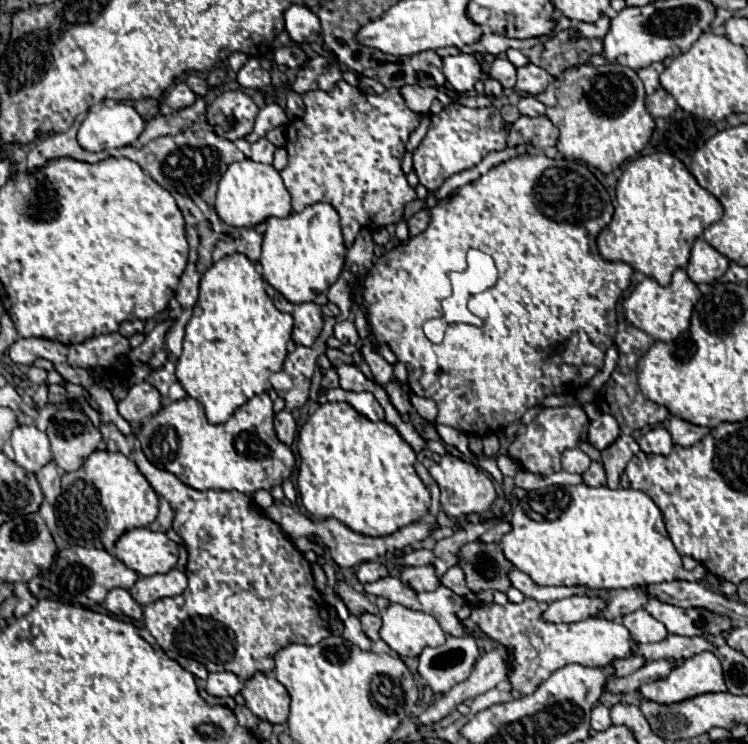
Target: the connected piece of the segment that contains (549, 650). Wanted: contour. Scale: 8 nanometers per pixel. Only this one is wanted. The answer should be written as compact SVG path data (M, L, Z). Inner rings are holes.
M526 598L520 604L508 602L504 606L498 606L494 602L490 604L480 604L472 610L472 616L466 622L466 626L470 630L480 628L482 634L486 634L488 638L496 640L500 646L506 646L512 650L512 674L510 674L510 682L512 688L516 692L520 692L522 696L532 694L544 680L548 680L548 676L568 664L582 664L582 666L590 666L590 668L598 668L604 664L614 662L620 656L628 656L634 650L634 642L628 636L628 630L616 622L616 620L604 620L604 618L586 618L580 622L572 622L572 624L548 624L544 620L540 620L540 612L544 612L548 604L536 604L536 600ZM530 634L534 634L536 638L540 638L540 646L534 646L530 640ZM530 666L534 668L534 676L528 678L528 670Z

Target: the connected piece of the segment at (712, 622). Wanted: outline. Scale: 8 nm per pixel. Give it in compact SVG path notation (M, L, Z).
M648 600L644 610L662 622L670 634L716 636L718 632L732 628L732 622L726 616L716 616L704 608L676 608L670 604L660 604L660 600Z

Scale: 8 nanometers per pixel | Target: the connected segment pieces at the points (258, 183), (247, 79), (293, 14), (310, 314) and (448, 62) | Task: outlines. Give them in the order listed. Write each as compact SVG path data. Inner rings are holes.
M242 160L232 162L224 176L218 182L218 194L216 194L216 214L230 226L236 228L254 228L260 222L266 222L268 218L286 218L292 212L290 206L290 194L284 188L284 182L280 180L280 174L274 166L260 164L254 160Z
M250 58L248 64L238 72L238 84L252 90L266 88L270 84L270 72L264 70L256 58Z
M292 4L288 10L286 10L286 30L290 34L290 38L298 44L302 42L314 42L322 28L320 28L320 20L318 16L306 8L306 6L300 6L300 4Z
M282 296L276 298L276 304L282 304L284 312L290 312L294 318L294 330L292 330L292 340L296 344L302 346L312 346L314 340L318 338L324 320L322 320L322 310L318 304L314 302L306 302L306 304L290 304L286 302Z
M456 54L444 58L444 76L456 92L474 90L474 84L480 80L480 64L472 54Z

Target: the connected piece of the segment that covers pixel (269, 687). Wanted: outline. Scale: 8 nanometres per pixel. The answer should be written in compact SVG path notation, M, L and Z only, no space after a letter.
M256 672L252 678L244 682L242 696L246 700L246 706L262 720L268 720L272 724L286 724L288 720L288 708L290 708L290 696L286 688L272 676Z

